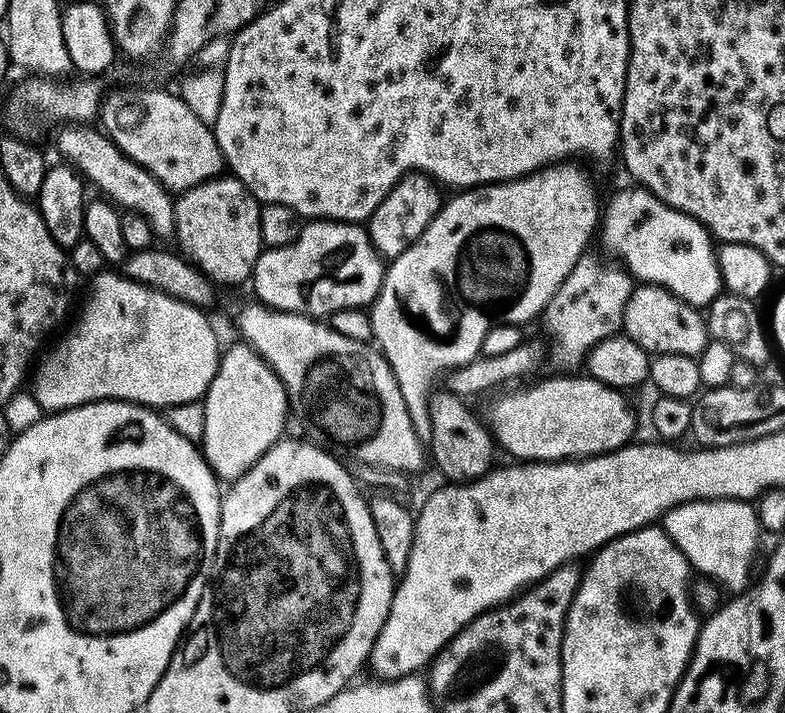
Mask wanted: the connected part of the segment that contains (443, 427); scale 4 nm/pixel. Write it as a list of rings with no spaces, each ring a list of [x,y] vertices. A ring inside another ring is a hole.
[[[447,390],[433,391],[428,398],[430,410],[430,456],[436,459],[440,472],[452,482],[471,482],[491,472],[494,467],[492,448],[494,437],[487,427],[480,425],[480,420],[467,408],[465,397],[455,396]]]

